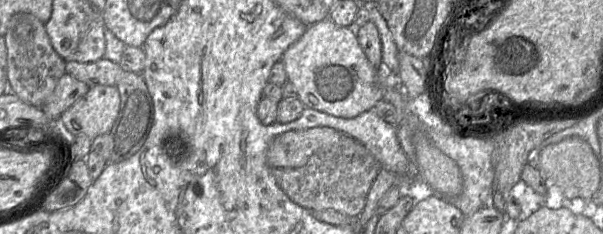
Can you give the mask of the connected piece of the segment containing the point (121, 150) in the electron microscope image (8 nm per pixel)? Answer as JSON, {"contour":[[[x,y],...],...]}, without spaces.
{"contour":[[[124,69],[116,87],[120,94],[120,110],[109,132],[112,140],[109,162],[121,162],[133,156],[145,143],[154,123],[154,103],[141,74]]]}

